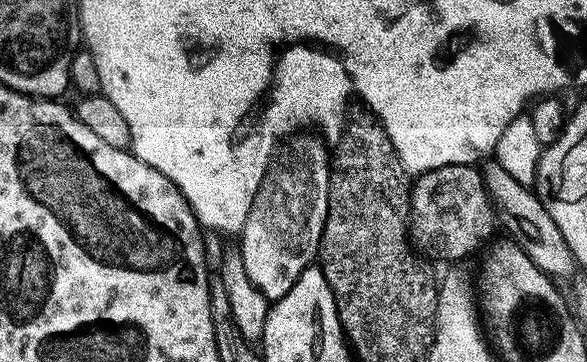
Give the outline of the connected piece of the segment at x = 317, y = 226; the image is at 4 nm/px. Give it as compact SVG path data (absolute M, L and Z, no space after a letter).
M300 148L289 164L268 173L244 227L242 255L250 282L270 302L286 298L304 271L317 263L330 210L334 164L324 148Z

